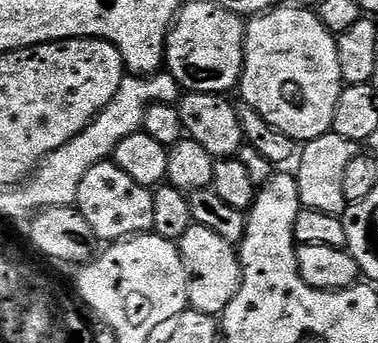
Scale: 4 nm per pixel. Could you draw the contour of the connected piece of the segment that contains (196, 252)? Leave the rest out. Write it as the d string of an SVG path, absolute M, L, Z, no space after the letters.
M195 224L180 237L178 245L188 273L189 307L213 316L223 315L240 287L240 256L237 247L222 240L222 236L217 236L215 232L210 232L210 228Z

